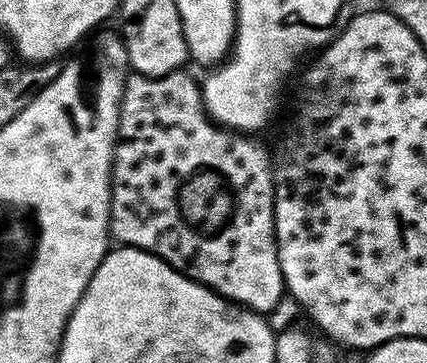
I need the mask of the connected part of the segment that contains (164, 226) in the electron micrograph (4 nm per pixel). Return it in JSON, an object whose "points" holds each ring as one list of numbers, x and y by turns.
{"points":[[187,70,170,72,164,76,146,76,140,72,132,71,128,75,127,81,123,83,123,97,119,103,119,135,115,141,115,153,113,154,113,162,111,163,111,236,114,237,120,245,129,248,140,248,146,252,151,252,154,256,160,256,169,266,173,266,181,274,185,274,190,280,195,280,198,284,204,284,207,288,212,288,217,294,221,294,226,300,231,300,234,304,241,304,245,308,250,308,253,312,260,314,269,314,277,306,277,302,284,299,285,289,283,286,283,275,281,274,281,266,279,265,279,255,277,254,277,246,275,245,275,174,273,171,273,156,263,144,255,141,256,137,251,134,240,134,234,130,228,130,215,123,207,110,203,106,203,90,198,79,187,73]]}

